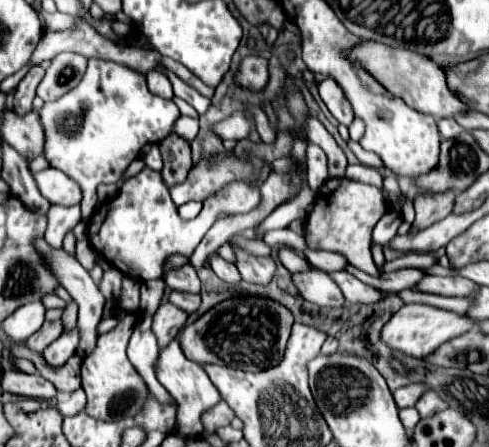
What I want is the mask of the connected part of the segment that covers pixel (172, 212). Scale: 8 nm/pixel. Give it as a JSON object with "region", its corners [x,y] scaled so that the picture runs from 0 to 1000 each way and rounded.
{"region":[[[294,376],[249,412],[233,447],[196,465],[192,483],[180,497],[180,532],[196,564],[213,573],[233,600],[249,604],[254,617],[278,622],[286,631],[323,626],[331,622],[339,573],[360,564],[389,573],[450,479],[499,479],[524,465],[528,452],[528,421],[515,421],[499,407],[474,407],[470,416],[462,416],[462,425],[454,425],[454,434],[434,434],[429,443],[421,443],[409,479],[397,492],[372,492],[364,479],[364,461],[356,461],[327,389]]]}

